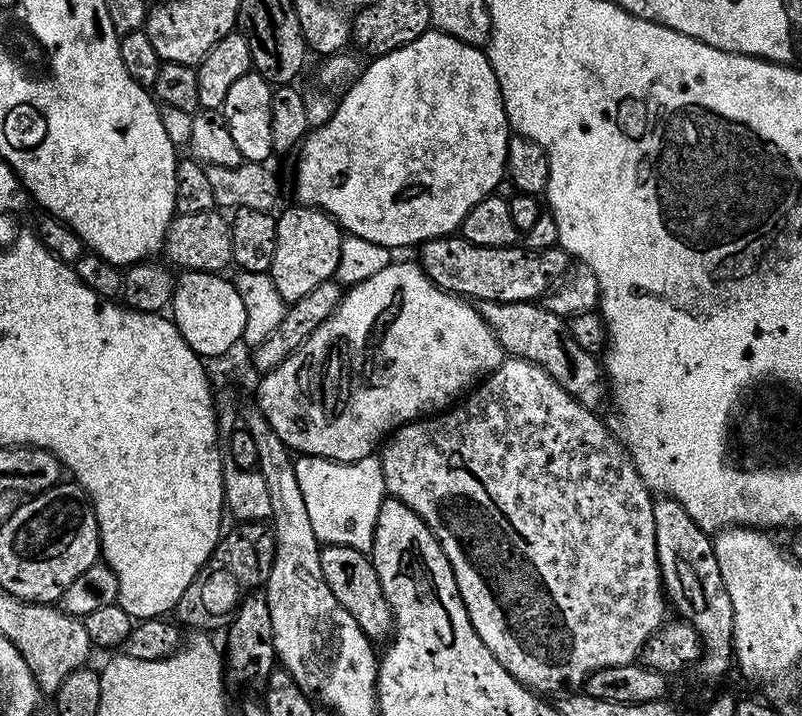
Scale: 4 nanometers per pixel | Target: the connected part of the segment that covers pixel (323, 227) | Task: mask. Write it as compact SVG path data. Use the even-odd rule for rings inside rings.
M312 206L295 207L290 209L284 217L276 220L276 253L270 273L272 281L276 283L278 294L292 306L299 305L301 303L299 300L306 299L315 288L322 287L328 279L331 281L335 277L340 268L340 259L346 239L340 225L328 213L319 211Z

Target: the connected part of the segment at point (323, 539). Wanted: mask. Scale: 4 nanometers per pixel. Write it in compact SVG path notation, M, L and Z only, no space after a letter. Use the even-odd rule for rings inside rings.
M301 455L295 466L298 486L302 486L302 498L306 498L306 514L310 514L316 525L316 536L321 545L371 553L380 511L388 496L383 463L375 455L353 464Z

